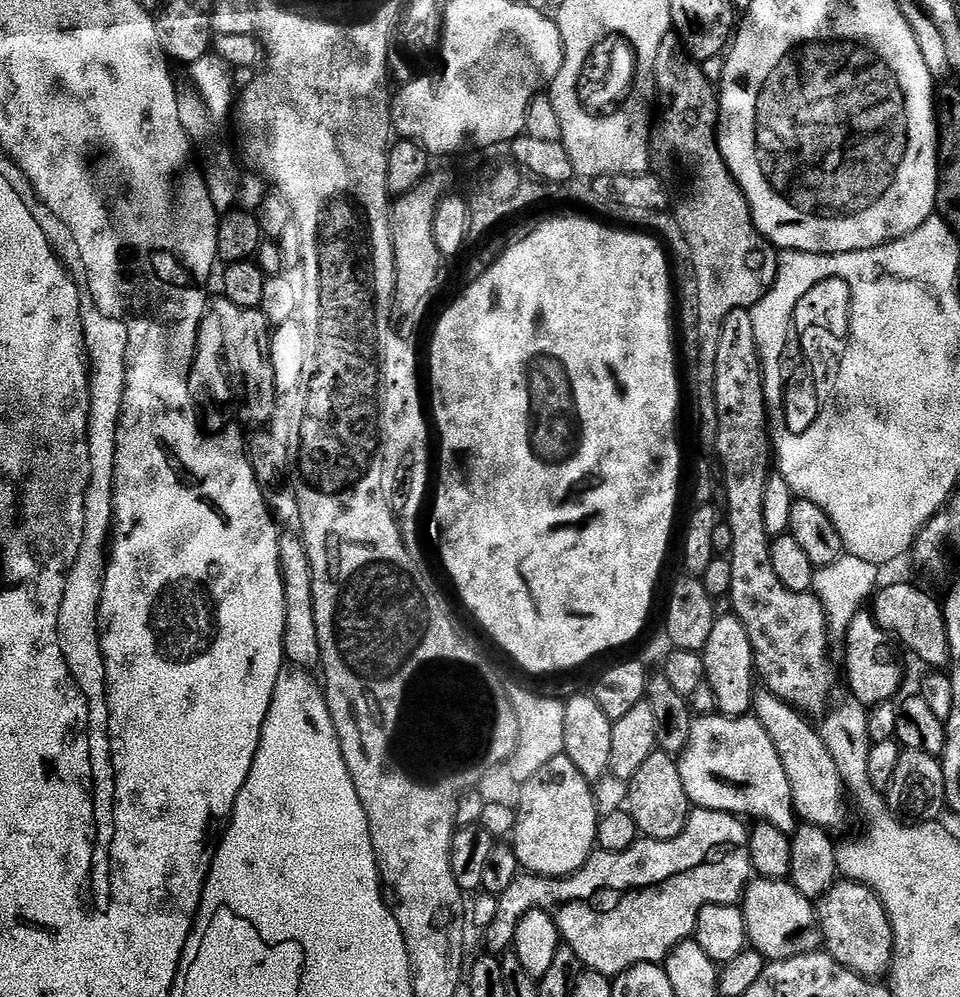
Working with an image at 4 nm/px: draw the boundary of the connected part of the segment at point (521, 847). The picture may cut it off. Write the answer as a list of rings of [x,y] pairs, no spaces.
[[[565,754],[550,757],[540,769],[529,776],[529,780],[520,788],[520,804],[515,805],[516,826],[510,836],[510,848],[516,853],[519,867],[529,873],[537,876],[569,876],[579,870],[597,847],[598,805],[592,793],[592,785],[579,772],[575,762]]]

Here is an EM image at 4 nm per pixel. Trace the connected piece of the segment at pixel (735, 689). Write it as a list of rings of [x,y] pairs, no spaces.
[[[735,614],[727,615],[717,615],[713,619],[712,629],[702,641],[703,679],[712,691],[715,707],[721,713],[739,715],[747,713],[753,707],[754,657],[752,643],[748,635],[743,632],[742,622]]]

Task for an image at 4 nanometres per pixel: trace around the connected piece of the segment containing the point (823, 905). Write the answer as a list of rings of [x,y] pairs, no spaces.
[[[840,878],[818,900],[815,909],[823,947],[844,968],[865,978],[880,978],[892,966],[892,927],[890,918],[876,897],[876,891],[858,880]]]

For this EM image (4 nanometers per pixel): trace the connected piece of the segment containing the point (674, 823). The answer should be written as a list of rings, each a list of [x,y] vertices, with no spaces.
[[[653,750],[642,762],[627,789],[627,807],[632,813],[637,829],[645,837],[672,840],[684,831],[690,815],[690,801],[682,786],[679,763],[669,753]]]

